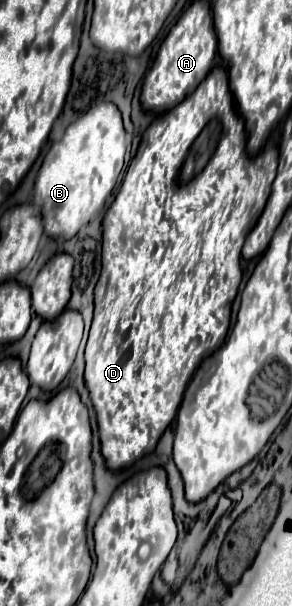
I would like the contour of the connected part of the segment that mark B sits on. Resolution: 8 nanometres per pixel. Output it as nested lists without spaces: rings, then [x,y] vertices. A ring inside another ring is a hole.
[[[112,102],[92,106],[66,128],[62,140],[50,146],[34,184],[32,202],[40,206],[48,236],[70,238],[102,210],[124,168],[124,152],[126,130],[120,110]]]

